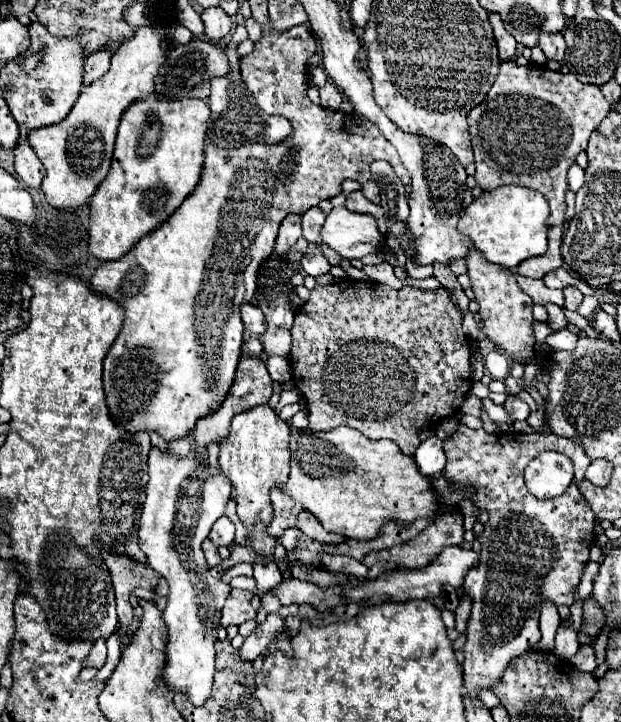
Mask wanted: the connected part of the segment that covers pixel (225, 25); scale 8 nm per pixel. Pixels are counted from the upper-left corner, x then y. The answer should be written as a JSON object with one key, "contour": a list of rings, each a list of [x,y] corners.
{"contour":[[[208,8],[208,10],[204,10],[202,12],[202,22],[206,26],[204,38],[210,40],[210,42],[222,40],[232,30],[232,18],[222,8]]]}

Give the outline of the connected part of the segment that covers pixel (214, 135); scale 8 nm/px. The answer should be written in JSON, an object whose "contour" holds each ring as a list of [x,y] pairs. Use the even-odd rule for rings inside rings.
{"contour":[[[228,54],[230,56],[230,72],[214,78],[210,82],[210,122],[208,122],[208,142],[220,146],[220,148],[234,148],[234,146],[246,146],[246,144],[254,144],[254,142],[264,142],[264,144],[274,144],[280,142],[284,136],[288,136],[290,124],[286,122],[286,126],[270,126],[270,118],[268,114],[260,112],[260,108],[256,108],[256,100],[254,96],[248,92],[248,88],[244,88],[244,80],[238,72],[238,56],[236,54]]]}

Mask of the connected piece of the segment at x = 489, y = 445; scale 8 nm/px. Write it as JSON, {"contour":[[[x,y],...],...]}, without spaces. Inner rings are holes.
{"contour":[[[458,426],[456,434],[444,442],[444,450],[448,456],[444,476],[454,486],[474,486],[474,504],[480,510],[486,510],[490,514],[488,522],[484,524],[484,532],[480,534],[480,564],[468,572],[464,578],[464,590],[468,590],[472,598],[472,614],[468,620],[468,640],[464,644],[464,688],[466,696],[472,700],[480,700],[480,692],[486,688],[492,688],[500,682],[500,676],[508,662],[520,654],[524,654],[530,646],[534,646],[540,640],[538,630],[538,618],[540,618],[540,606],[546,598],[550,598],[556,606],[572,604],[574,598],[574,586],[578,586],[582,570],[588,562],[588,550],[594,544],[594,512],[588,508],[588,502],[578,490],[578,482],[584,480],[584,472],[590,464],[586,452],[572,440],[560,438],[556,434],[544,432],[532,432],[532,434],[518,434],[518,432],[506,432],[506,434],[488,434],[484,428],[470,430],[466,426]],[[542,450],[556,450],[564,452],[574,462],[574,482],[568,486],[568,490],[560,498],[546,498],[538,500],[534,498],[524,484],[524,468],[530,460],[534,460]]]}

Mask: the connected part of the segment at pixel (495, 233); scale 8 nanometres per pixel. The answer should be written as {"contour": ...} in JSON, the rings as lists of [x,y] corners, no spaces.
{"contour":[[[500,186],[484,192],[480,198],[464,210],[460,218],[460,232],[472,238],[474,246],[492,264],[514,270],[522,260],[540,256],[546,252],[548,234],[548,202],[542,192],[528,190],[524,186]]]}

